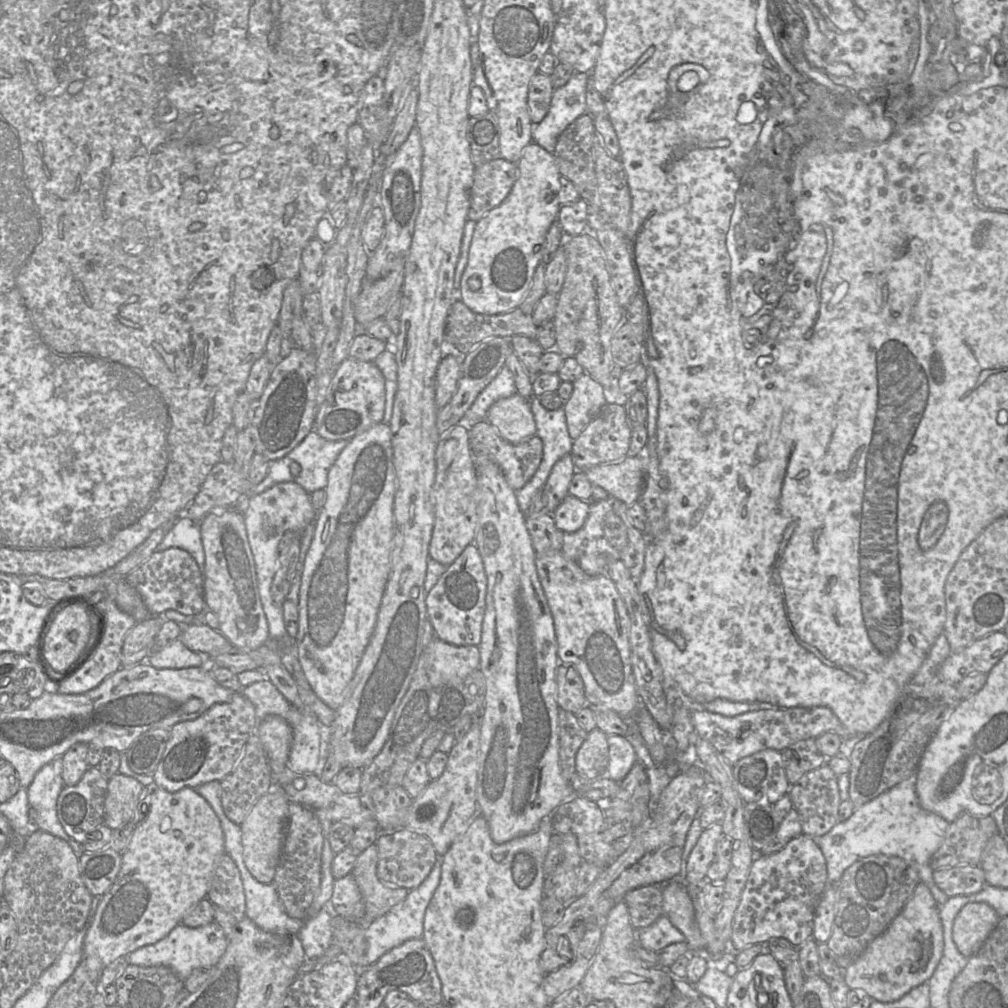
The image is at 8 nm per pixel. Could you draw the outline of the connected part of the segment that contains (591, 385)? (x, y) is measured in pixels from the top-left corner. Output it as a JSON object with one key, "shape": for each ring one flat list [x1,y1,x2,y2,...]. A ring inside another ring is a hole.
{"shape":[[588,373,574,381,572,395,563,405,570,437,577,439,608,402,608,392]]}

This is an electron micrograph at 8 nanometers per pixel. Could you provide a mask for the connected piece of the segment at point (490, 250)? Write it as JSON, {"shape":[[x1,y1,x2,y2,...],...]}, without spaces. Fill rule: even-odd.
{"shape":[[532,141,523,151,518,162,519,177,507,198,499,206,493,208,476,224,467,267,462,275,460,290,464,304,479,314,497,315,513,311,521,305,530,285,533,281,537,267,543,262,543,252,547,233,555,221,561,209,559,191,561,188,559,172,554,154],[547,195,554,195,552,201,547,202],[477,277,482,286,479,291,469,288,468,280]]}

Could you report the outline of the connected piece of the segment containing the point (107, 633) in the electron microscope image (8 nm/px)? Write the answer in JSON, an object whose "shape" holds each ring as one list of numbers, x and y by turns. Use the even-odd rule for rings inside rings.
{"shape":[[107,595,97,608,101,612,103,629,100,643,89,661,75,674,59,685,54,685,61,694,83,694,96,688,102,681,122,667,121,654,124,639,128,632,137,624,136,620,122,611,116,603]]}

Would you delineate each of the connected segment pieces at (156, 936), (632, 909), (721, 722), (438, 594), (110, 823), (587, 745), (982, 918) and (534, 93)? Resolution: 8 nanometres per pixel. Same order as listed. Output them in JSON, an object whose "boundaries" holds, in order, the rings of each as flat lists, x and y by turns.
{"boundaries":[[[159,787,152,789,149,812,145,819,135,826,127,847,121,852,122,864,120,871,118,872,112,886,106,893,103,894,97,905,95,914,91,918,91,925,84,939,84,956,96,956,100,958,103,965,106,966,119,957,125,957,138,948,154,944,166,937,175,926,181,923,186,913,192,907,194,907,200,900,207,897,217,859,219,859,219,857,224,853,226,853,224,847,224,834,220,820,210,804,196,791,196,789,184,787,177,792,168,792]],[[647,885,628,892,624,901,628,907,630,922,640,931,652,925,663,913,661,885]],[[702,707,691,711,691,720,696,735,708,741,722,754,726,761,734,766,740,759,756,752,774,749,782,752,792,744,833,732,842,740,849,734,840,720,827,707,813,708,774,708,744,713,734,717,712,713]],[[475,543,469,544,455,561,447,566,426,596,428,618,435,636,455,646,479,646,486,610,487,577]],[[119,772,108,781,104,803,104,824,112,830,131,822,143,785]],[[595,728,580,746,575,759,576,772,589,780,605,777,609,761,607,734]],[[985,902,967,903,956,915,952,939,958,951,969,958,983,945,997,926,1000,916]],[[537,72,531,79,528,92,528,108,531,121,539,124,547,115,554,88,551,82,551,75]]]}

